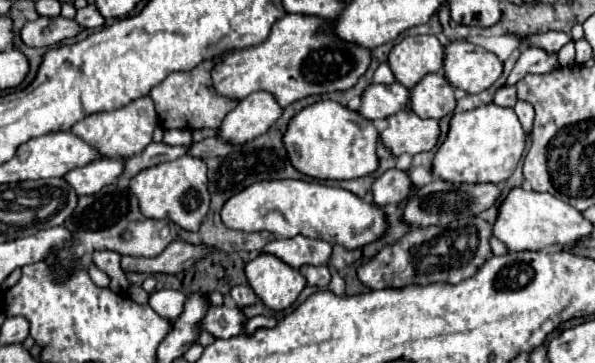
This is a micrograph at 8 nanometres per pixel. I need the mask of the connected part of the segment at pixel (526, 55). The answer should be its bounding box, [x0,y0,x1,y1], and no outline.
[506,46,560,84]

